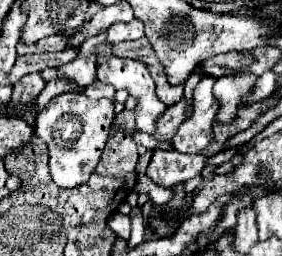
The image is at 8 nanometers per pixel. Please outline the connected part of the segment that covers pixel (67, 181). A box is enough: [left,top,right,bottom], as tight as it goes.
[35,92,115,188]

